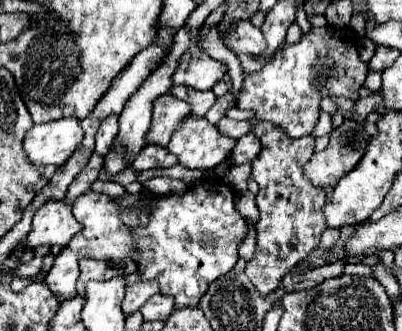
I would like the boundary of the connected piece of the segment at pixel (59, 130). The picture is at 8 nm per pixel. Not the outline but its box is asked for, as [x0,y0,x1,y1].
[24,118,84,166]

